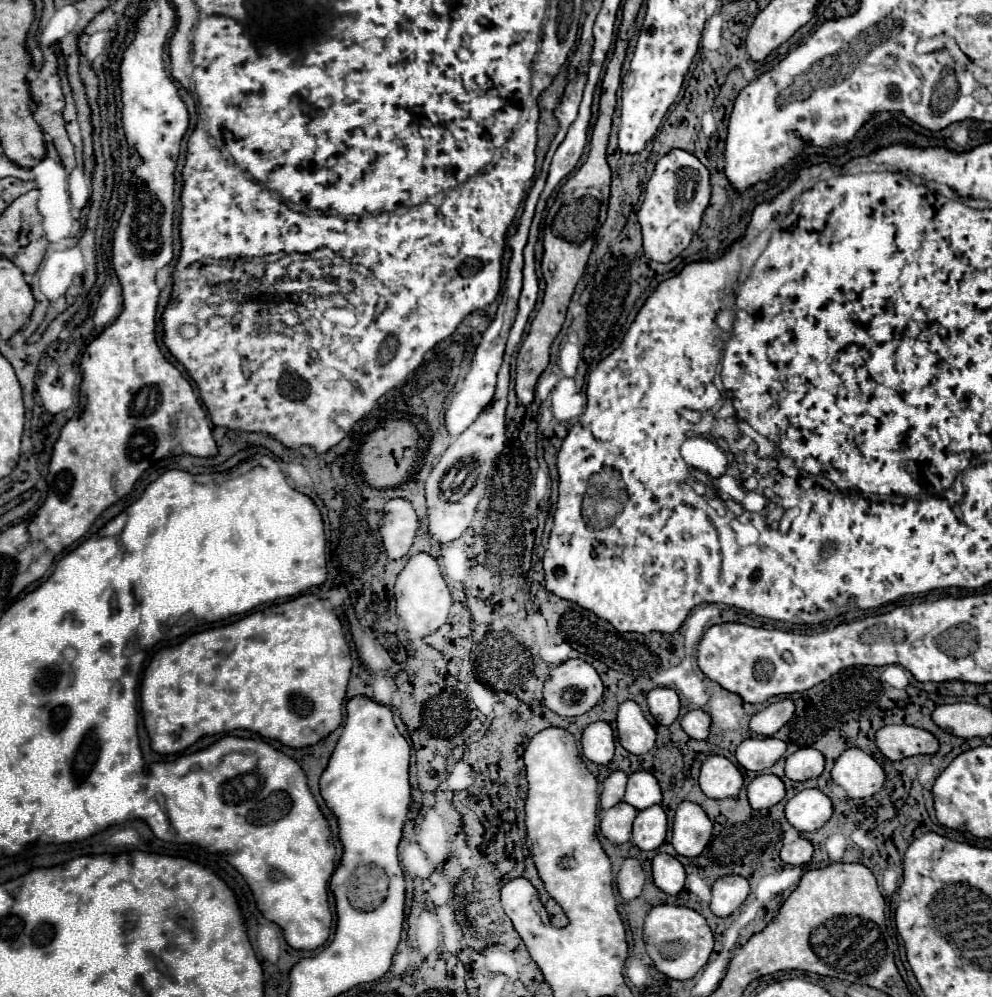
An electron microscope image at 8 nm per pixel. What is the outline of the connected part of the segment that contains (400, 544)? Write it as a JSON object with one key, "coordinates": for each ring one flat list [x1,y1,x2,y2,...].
{"coordinates":[[392,499,384,507,380,535,388,559,402,559,418,531,418,517,406,499]]}

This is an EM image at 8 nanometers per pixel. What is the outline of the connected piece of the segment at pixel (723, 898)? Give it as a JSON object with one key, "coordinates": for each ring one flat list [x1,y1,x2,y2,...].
{"coordinates":[[738,875,720,877,712,885,710,909,718,917,728,917,746,901,748,893,750,893,750,885,744,877]]}

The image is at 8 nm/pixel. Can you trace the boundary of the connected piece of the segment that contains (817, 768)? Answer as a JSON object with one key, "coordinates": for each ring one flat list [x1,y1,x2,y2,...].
{"coordinates":[[804,747,786,757,784,775,792,781,806,781,812,777,818,777,824,769,824,755,816,749]]}

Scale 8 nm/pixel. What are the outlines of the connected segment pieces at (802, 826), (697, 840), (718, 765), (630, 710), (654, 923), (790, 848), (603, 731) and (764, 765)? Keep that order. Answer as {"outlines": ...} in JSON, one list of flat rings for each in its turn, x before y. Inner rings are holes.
{"outlines":[[[804,789,786,803,786,819,798,831,818,831,832,815,832,803,820,789]],[[684,801,676,809,672,825,672,845,682,857,698,857,712,837,712,825,698,805]],[[712,755,702,763,700,789,710,799,728,799,738,795,742,787,742,775,726,757]],[[624,701,618,709,616,731,620,745,634,755,648,753,654,747,654,727,646,721,640,705]],[[656,905,650,909,644,921,644,941,656,969,666,977,678,981,692,979,706,965,714,947,714,937,704,917,688,907,676,905]],[[796,839,794,843,790,845,784,845,780,849,780,859,788,865,794,865,794,867,800,867,800,865,806,865,810,859,812,859,812,853,814,853,814,847,808,839]],[[590,723,582,733,582,755,592,763,606,765,614,755,614,737,608,723]],[[774,737,746,739,736,749,738,763,748,771,764,771,772,767,786,751,786,743]]]}

